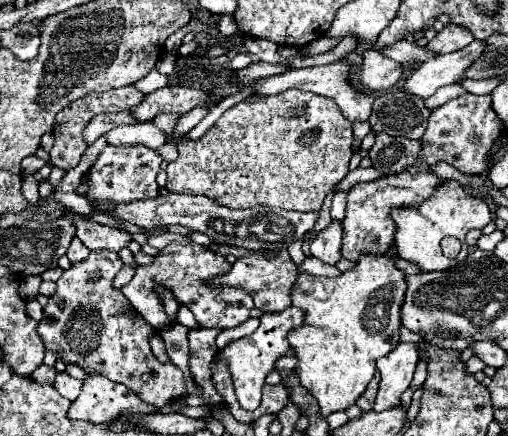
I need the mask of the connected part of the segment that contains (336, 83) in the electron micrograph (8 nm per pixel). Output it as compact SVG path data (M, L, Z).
M338 60L332 64L324 64L324 66L314 66L314 68L300 68L300 70L288 70L280 76L270 76L270 78L262 78L258 82L252 82L248 86L256 88L258 94L278 94L280 90L288 90L288 88L298 88L298 90L306 90L306 92L318 92L324 96L332 96L338 104L338 108L342 110L342 114L346 116L346 120L350 122L368 122L370 114L372 114L372 104L374 104L374 96L358 92L350 80L348 80L348 72L350 72L352 64L348 60Z

